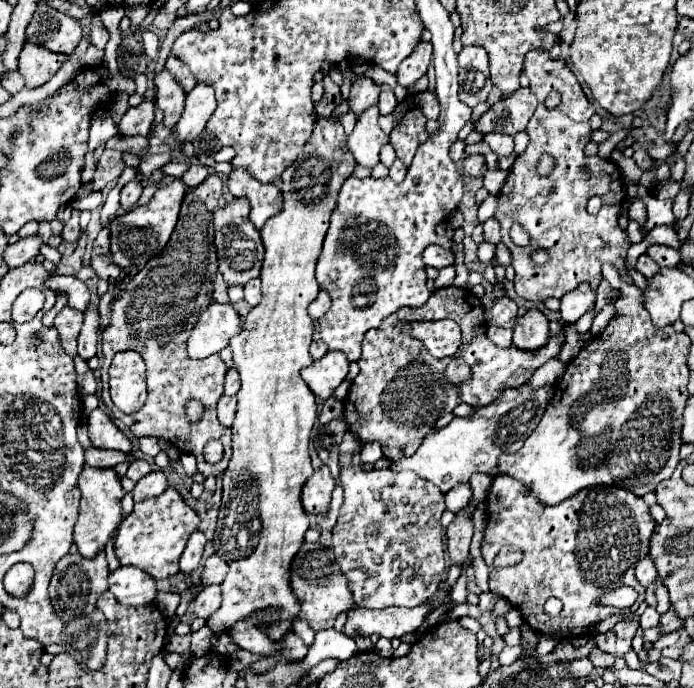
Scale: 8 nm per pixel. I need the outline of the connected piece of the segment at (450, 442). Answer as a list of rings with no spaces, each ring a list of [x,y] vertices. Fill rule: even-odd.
[[[526,384],[520,388],[504,390],[494,402],[484,408],[478,408],[470,418],[454,418],[444,428],[434,428],[416,454],[408,458],[400,458],[390,462],[390,468],[396,472],[410,470],[420,478],[436,484],[442,492],[448,492],[460,482],[468,482],[472,474],[482,472],[496,476],[498,474],[498,458],[506,452],[516,452],[522,448],[524,440],[534,432],[536,424],[540,422],[548,402],[552,400],[552,386],[546,384],[538,390],[528,388]]]

